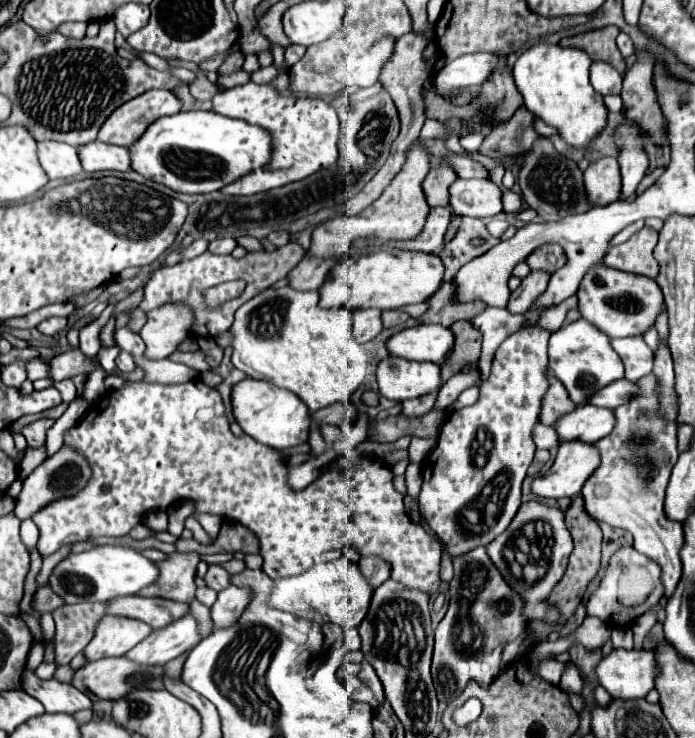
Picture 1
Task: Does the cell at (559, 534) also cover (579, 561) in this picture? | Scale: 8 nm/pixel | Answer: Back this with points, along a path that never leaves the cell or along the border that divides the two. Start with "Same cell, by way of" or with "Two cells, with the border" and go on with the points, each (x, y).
Two cells, with the border (560, 624), (560, 611), (557, 606), (550, 602), (549, 595), (565, 574), (568, 558), (574, 549), (574, 541), (569, 528), (566, 526), (564, 512)

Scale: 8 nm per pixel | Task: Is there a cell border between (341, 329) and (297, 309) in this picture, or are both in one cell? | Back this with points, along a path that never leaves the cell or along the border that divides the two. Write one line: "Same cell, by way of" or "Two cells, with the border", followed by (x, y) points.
Same cell, by way of (320, 323)

